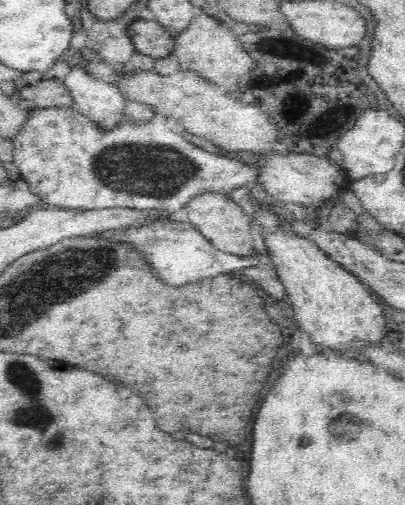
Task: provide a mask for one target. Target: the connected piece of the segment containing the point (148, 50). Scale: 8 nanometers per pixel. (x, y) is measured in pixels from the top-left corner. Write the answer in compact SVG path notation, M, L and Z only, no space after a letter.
M132 19L127 26L127 35L131 37L137 53L154 59L171 55L173 32L159 21Z

